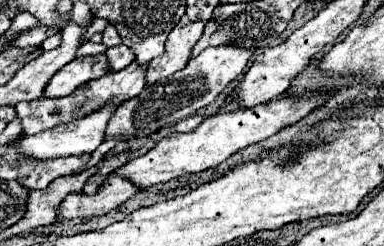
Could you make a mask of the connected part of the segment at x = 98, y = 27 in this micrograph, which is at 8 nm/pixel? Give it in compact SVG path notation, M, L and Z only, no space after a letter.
M94 18L92 24L88 27L82 36L82 44L91 40L91 37L96 33L102 33L109 22L105 19Z

